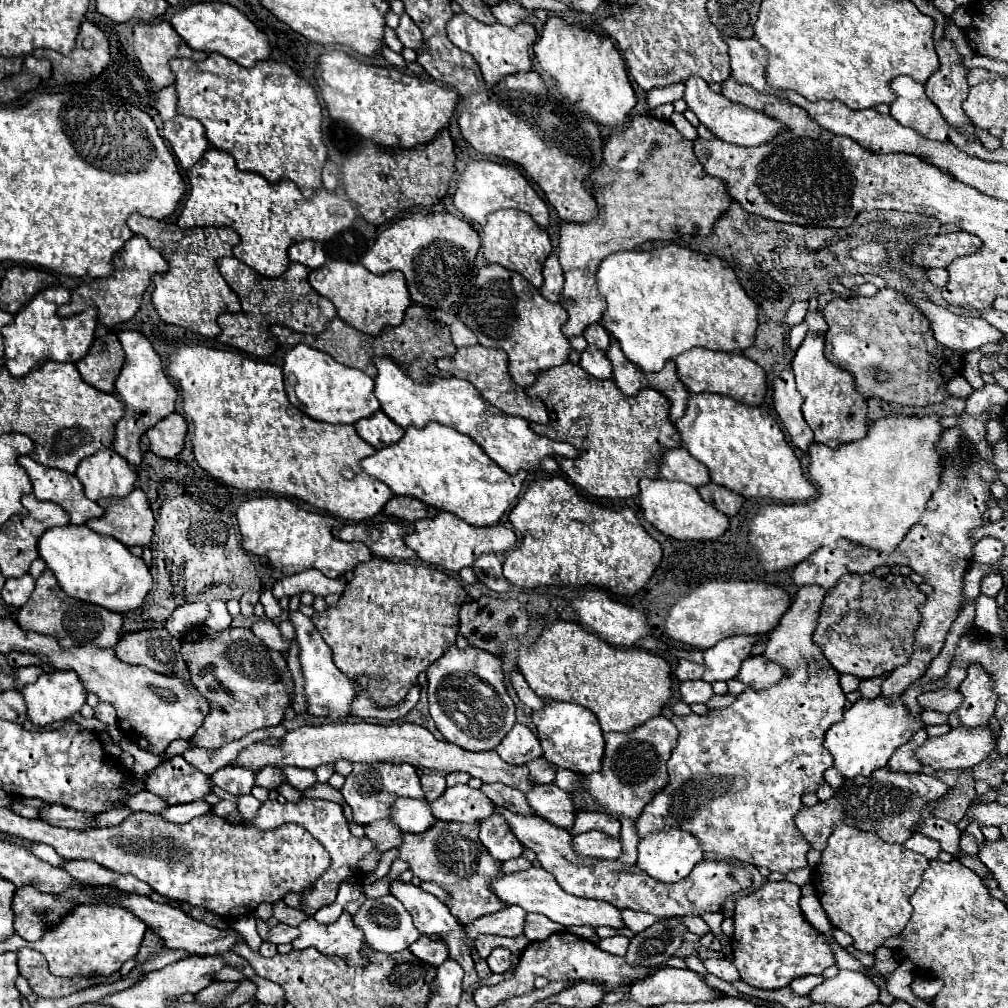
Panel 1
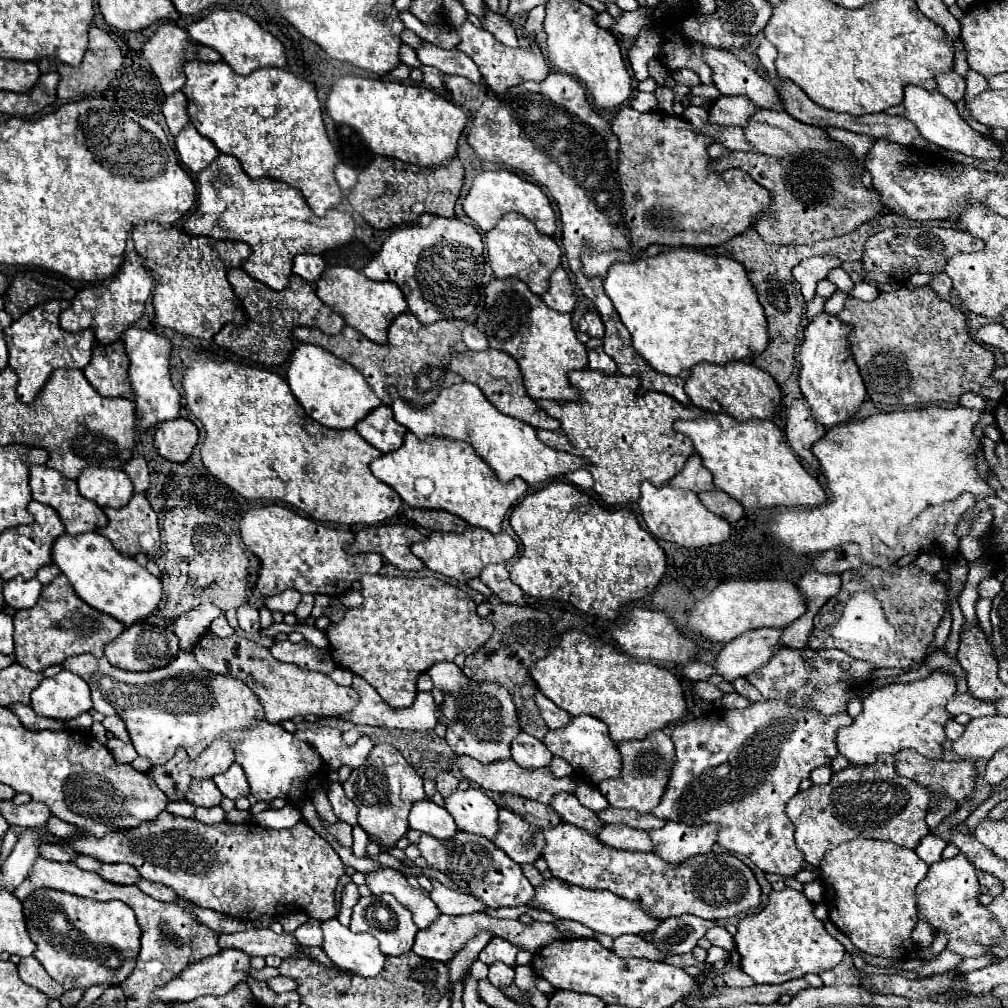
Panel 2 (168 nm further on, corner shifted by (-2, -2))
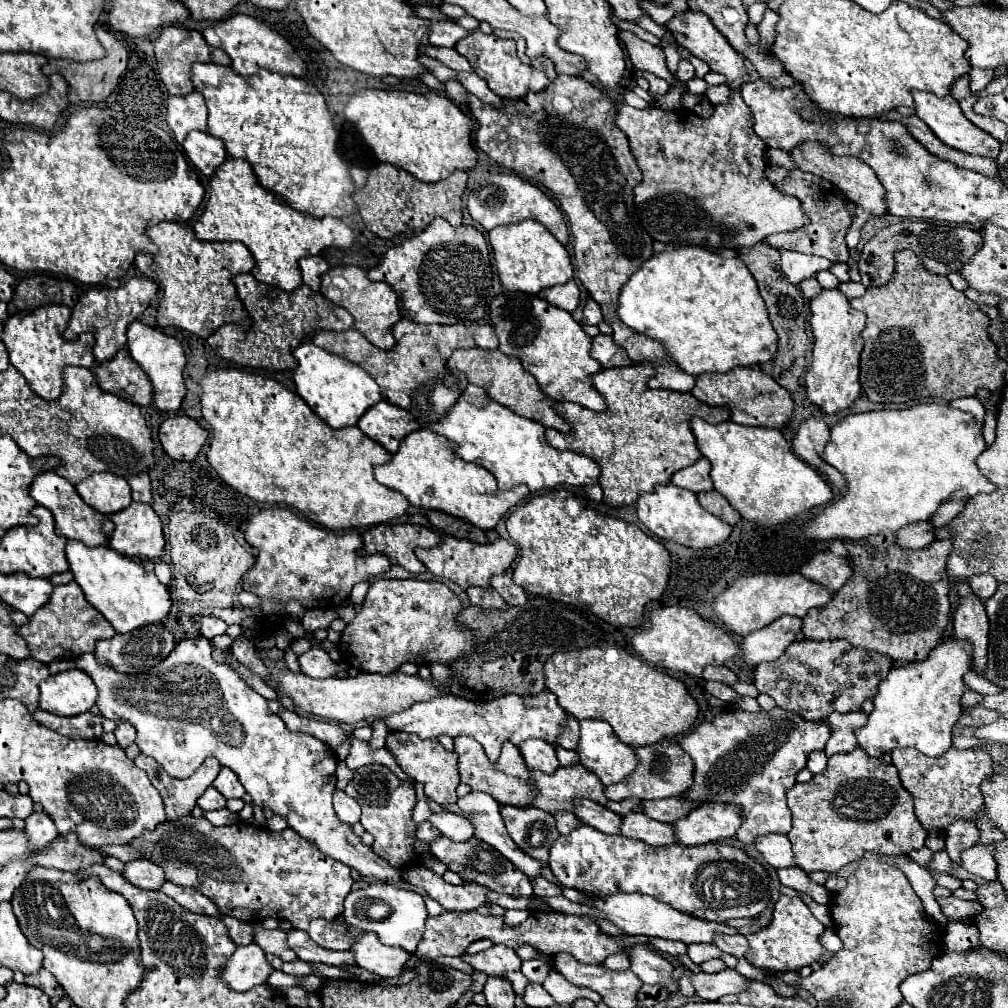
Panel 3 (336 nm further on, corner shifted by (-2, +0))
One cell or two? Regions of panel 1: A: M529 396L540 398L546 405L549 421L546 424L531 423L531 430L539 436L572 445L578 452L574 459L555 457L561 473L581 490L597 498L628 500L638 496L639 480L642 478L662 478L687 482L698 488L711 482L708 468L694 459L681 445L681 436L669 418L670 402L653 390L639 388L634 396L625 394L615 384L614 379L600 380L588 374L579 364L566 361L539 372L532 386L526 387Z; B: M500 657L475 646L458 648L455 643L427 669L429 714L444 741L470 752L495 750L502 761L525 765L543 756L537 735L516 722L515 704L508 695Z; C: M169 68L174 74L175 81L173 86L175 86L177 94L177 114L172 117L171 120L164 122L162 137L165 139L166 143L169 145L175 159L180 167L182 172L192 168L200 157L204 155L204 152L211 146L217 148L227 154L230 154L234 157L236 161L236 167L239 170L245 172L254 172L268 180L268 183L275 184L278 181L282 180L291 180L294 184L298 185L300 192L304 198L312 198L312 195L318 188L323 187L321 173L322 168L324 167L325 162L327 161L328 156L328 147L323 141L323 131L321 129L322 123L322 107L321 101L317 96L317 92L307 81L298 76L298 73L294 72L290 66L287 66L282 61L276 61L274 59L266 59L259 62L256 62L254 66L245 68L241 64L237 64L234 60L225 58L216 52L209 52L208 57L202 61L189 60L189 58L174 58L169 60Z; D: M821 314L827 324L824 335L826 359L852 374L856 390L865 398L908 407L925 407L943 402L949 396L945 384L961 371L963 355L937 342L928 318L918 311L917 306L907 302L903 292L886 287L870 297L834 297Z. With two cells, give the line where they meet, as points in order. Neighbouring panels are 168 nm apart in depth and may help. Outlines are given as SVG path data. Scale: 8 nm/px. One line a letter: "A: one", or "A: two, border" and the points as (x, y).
A: two, border (681, 446), (666, 448), (660, 454), (657, 459), (659, 477)
B: two, border (516, 722), (501, 738), (494, 747), (495, 749)
C: two, border (177, 114), (195, 117), (204, 128), (205, 138), (210, 145)
D: one

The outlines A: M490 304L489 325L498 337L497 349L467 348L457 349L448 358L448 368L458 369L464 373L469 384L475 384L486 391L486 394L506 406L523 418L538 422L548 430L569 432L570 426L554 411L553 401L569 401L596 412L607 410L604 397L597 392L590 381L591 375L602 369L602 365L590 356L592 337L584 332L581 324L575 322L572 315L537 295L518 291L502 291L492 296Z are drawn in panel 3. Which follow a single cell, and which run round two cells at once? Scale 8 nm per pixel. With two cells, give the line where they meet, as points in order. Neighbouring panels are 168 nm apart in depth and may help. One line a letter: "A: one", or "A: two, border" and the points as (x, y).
A: two, border (497, 349), (517, 357), (521, 365), (552, 401)

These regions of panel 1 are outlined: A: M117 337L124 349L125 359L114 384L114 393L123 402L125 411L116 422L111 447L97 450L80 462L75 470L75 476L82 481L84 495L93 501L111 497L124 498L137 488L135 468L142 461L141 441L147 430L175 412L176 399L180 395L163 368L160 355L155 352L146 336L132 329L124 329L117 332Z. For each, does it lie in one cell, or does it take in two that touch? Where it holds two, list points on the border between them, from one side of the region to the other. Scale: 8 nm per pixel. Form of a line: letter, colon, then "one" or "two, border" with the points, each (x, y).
A: two, border (111, 446), (123, 457), (134, 469)

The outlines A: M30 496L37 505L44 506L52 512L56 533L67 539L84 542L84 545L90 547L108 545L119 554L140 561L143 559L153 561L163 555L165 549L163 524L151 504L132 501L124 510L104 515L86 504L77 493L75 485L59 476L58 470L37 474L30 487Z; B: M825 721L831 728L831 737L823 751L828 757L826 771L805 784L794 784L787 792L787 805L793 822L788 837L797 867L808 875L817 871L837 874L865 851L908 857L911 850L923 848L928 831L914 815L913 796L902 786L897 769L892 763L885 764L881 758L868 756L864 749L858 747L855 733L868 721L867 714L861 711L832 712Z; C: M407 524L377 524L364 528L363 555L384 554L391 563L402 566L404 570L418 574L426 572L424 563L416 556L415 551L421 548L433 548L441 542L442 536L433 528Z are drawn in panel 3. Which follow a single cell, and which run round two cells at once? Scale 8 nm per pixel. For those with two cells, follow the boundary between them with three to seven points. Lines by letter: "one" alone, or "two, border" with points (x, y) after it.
A: two, border (109, 515), (108, 517), (113, 524), (113, 529), (107, 538), (107, 544)
B: two, border (857, 747), (850, 751), (833, 753), (828, 757)
C: one

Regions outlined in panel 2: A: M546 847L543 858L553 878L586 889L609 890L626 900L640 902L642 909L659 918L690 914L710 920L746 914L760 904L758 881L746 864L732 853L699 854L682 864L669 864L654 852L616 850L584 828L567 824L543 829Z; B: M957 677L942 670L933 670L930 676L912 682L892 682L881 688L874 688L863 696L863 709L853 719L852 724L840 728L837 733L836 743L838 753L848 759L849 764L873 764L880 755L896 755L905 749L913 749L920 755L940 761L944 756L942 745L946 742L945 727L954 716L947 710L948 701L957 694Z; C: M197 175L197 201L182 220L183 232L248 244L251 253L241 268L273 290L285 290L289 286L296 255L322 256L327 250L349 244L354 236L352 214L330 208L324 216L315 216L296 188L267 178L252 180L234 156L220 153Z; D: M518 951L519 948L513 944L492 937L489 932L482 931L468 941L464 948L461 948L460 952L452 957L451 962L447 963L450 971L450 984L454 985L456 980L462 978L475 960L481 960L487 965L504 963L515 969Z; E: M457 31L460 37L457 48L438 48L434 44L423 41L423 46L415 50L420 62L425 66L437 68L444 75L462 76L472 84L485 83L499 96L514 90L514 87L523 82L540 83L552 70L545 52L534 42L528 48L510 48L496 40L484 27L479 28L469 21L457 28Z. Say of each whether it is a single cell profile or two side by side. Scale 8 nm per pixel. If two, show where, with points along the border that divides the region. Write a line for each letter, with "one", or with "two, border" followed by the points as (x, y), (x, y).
A: one
B: one
C: one
D: two, border (493, 937), (477, 955), (477, 959)
E: two, border (458, 47), (476, 65), (483, 82)

